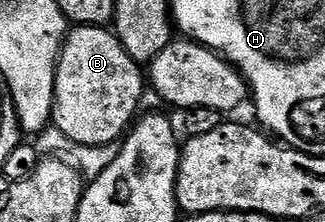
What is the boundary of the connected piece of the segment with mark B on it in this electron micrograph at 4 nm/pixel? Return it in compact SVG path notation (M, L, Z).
M94 24L73 27L64 37L60 60L56 63L51 123L66 138L87 148L116 144L137 119L145 91L145 73L126 54L115 31Z

